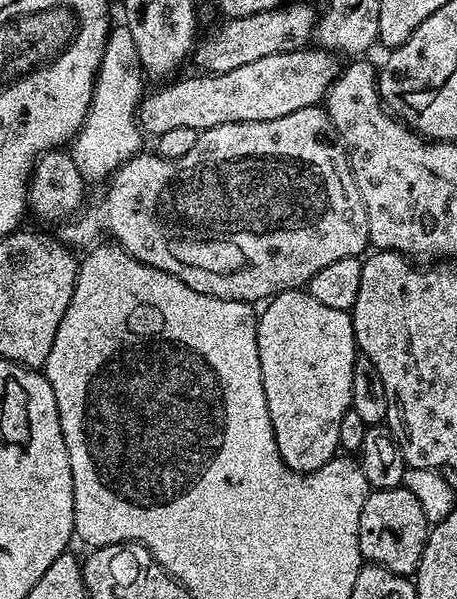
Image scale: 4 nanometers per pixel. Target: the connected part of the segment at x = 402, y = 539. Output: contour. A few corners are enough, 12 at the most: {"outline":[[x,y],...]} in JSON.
{"outline":[[405,485],[371,490],[360,511],[363,559],[414,576],[424,508]]}

